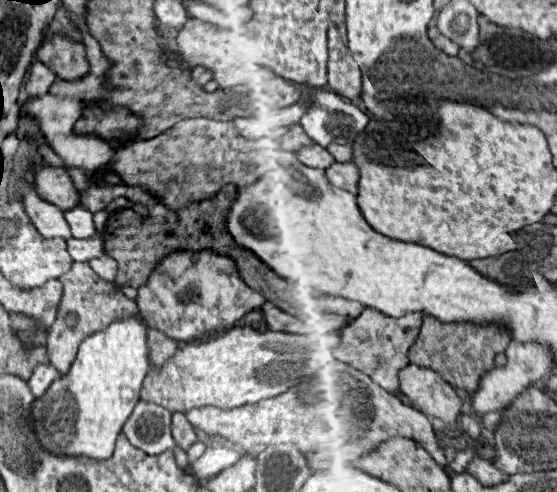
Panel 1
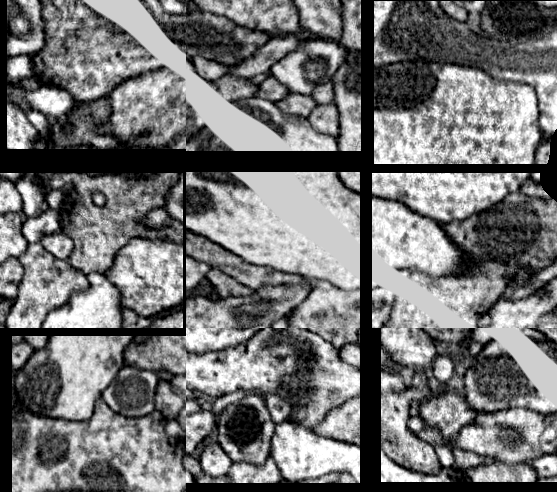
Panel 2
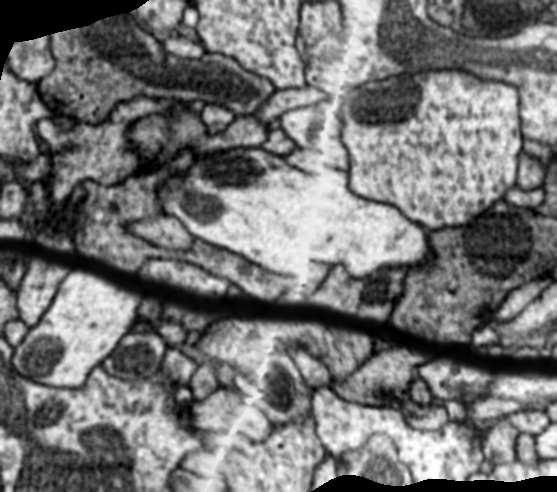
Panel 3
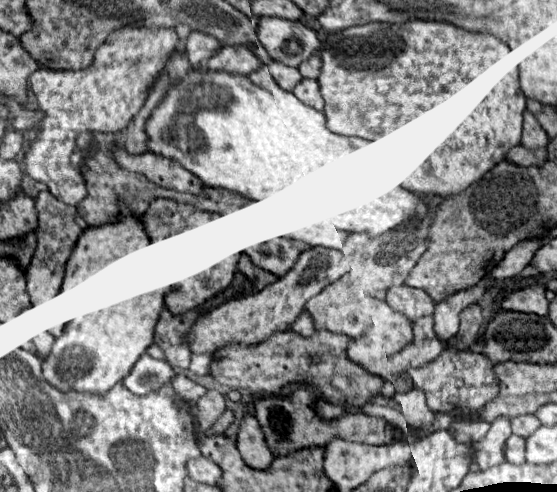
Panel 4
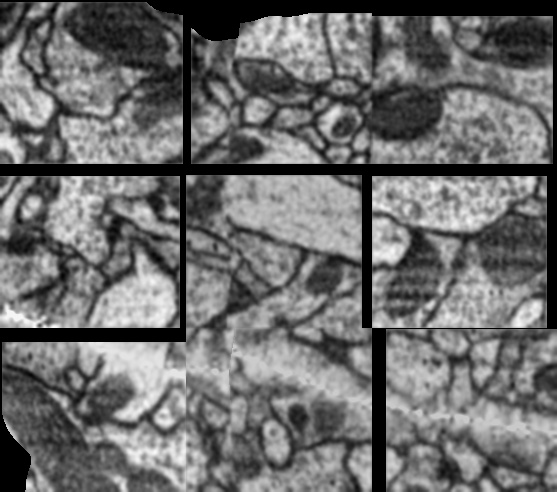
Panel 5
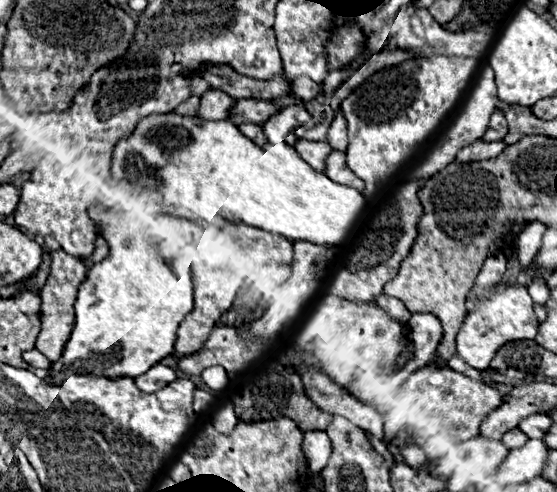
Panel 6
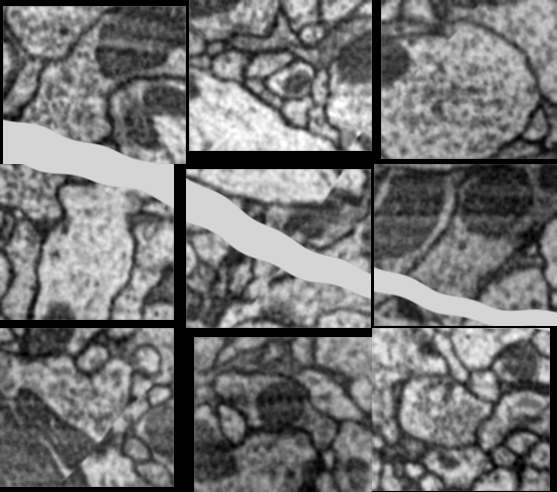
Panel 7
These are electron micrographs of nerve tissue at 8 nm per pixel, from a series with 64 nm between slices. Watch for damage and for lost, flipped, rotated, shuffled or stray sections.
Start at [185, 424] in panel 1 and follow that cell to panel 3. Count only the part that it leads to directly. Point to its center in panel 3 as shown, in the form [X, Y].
[179, 366]

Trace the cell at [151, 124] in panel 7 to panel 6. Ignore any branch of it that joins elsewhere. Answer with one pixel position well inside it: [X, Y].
[208, 170]

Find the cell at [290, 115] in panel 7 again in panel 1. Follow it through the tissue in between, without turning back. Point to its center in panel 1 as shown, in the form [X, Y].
[312, 156]

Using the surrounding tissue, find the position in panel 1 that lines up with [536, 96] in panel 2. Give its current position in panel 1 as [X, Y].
[544, 139]

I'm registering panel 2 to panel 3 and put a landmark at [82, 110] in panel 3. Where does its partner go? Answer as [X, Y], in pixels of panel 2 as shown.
[71, 84]

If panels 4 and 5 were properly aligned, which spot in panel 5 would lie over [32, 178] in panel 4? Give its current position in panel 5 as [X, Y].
[57, 239]

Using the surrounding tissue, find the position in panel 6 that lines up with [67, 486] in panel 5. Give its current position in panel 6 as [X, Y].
[43, 437]

